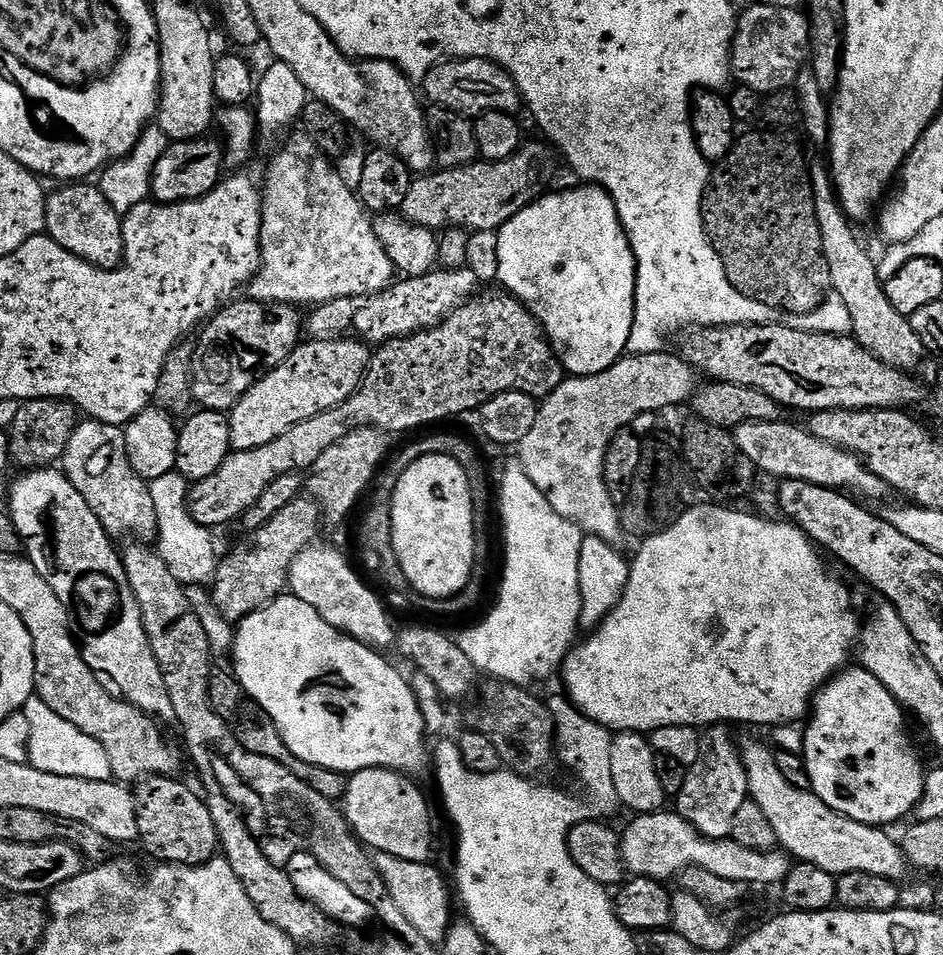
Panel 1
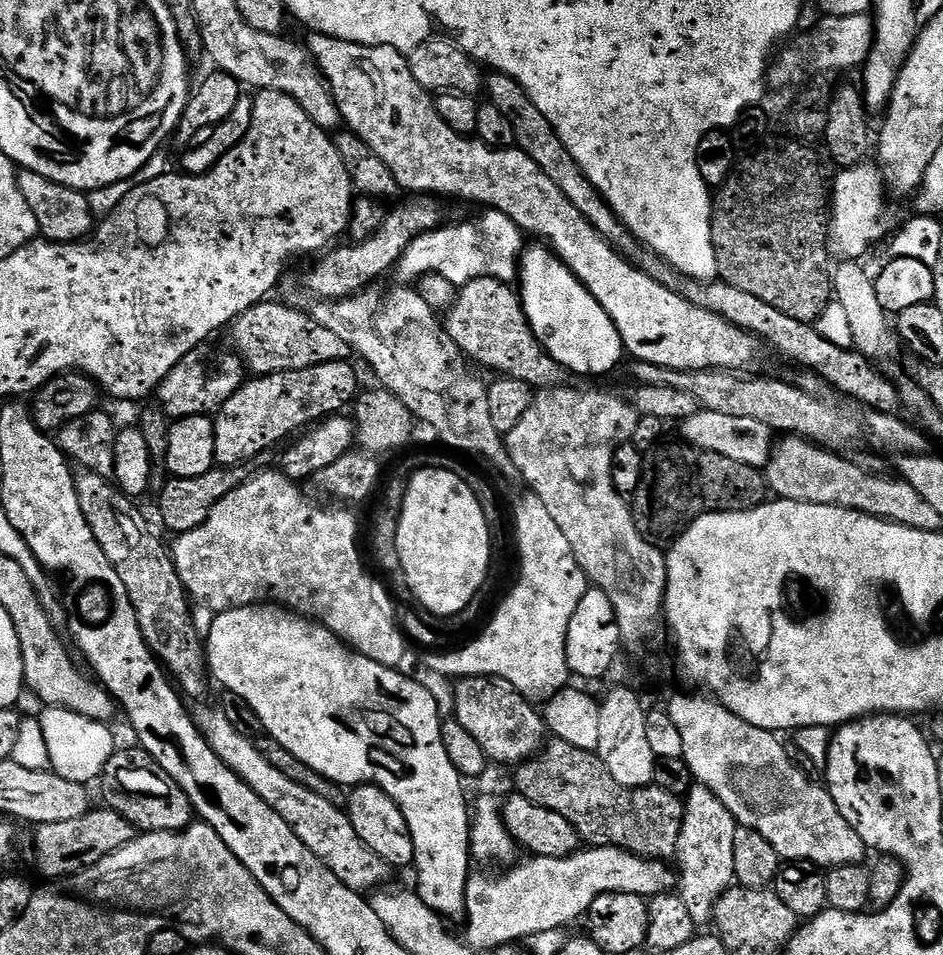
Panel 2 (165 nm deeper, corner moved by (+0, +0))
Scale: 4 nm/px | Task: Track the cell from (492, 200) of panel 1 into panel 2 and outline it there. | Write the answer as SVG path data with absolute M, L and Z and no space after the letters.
M416 194L408 198L405 204L399 204L395 205L397 208L393 212L391 209L385 215L382 226L378 226L378 234L374 234L374 238L368 238L362 244L345 243L345 248L333 247L315 261L317 264L308 276L308 288L317 296L317 301L344 300L347 296L356 296L369 286L375 285L372 283L379 276L391 273L395 269L402 254L419 236L432 232L445 223L444 208L440 205L443 203L435 196Z

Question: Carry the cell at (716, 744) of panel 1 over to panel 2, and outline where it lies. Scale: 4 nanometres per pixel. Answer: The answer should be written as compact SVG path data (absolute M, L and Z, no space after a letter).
M693 783L692 789L688 792L684 800L684 825L682 834L678 838L678 846L674 857L675 863L680 863L678 867L678 895L690 910L690 918L698 926L713 923L712 915L716 909L716 903L736 884L736 875L734 874L734 834L737 830L737 822L722 806L722 802L715 796L705 784Z

